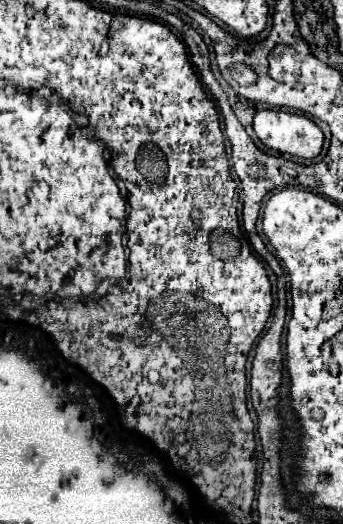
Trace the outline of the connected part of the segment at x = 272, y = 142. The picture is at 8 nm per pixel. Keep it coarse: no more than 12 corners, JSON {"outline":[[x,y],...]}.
{"outline":[[258,111],[254,133],[266,147],[318,157],[324,135],[312,119]]}

